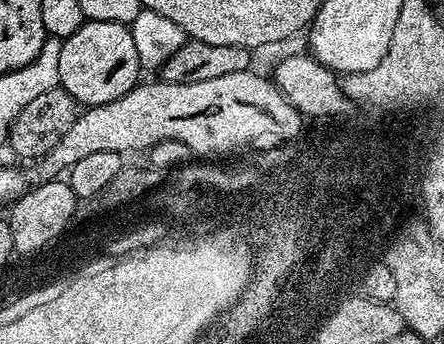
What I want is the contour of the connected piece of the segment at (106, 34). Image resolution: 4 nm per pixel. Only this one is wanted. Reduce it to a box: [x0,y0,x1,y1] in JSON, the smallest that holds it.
[58,20,140,106]

